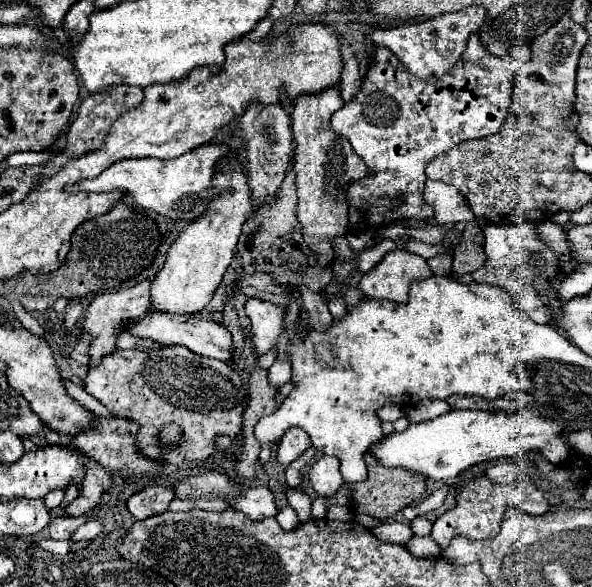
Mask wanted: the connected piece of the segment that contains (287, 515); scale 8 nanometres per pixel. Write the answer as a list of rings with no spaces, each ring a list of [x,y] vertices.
[[[284,506],[284,508],[278,512],[276,520],[280,522],[280,526],[284,526],[284,530],[292,530],[292,528],[296,528],[296,526],[300,524],[298,514],[296,514],[296,510],[294,510],[292,506]]]

